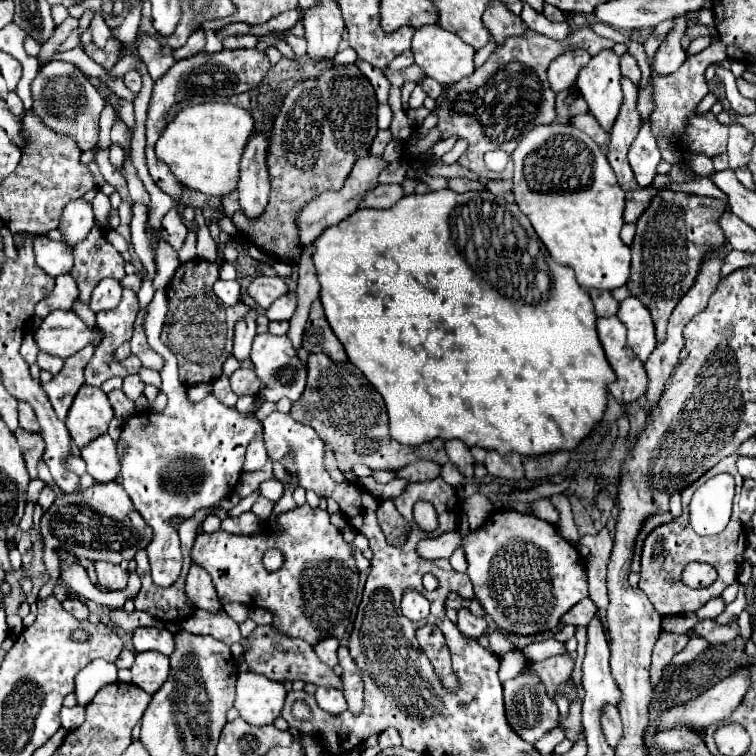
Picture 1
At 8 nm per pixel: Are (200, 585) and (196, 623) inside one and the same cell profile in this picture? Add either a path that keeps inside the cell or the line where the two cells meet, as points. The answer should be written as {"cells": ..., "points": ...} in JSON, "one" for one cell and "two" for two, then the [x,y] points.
{"cells":"two","points":[[197,609],[201,608],[204,610],[211,611],[218,611],[222,609]]}

